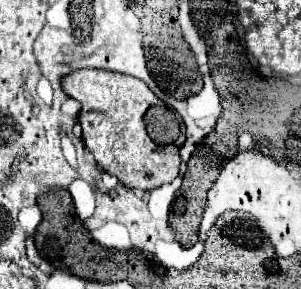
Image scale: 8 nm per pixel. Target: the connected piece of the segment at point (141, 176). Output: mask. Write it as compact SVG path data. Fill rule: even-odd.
M77 70L63 80L63 90L83 104L79 122L83 128L85 146L93 152L97 164L117 176L127 188L153 190L179 176L181 158L177 154L177 144L155 144L147 130L137 104L127 100L127 76L109 70ZM159 146L167 146L167 156L161 154Z

